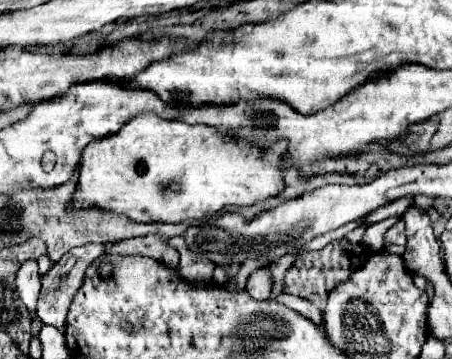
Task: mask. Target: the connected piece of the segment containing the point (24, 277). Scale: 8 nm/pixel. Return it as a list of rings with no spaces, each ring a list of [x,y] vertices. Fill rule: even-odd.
[[[26,261],[22,269],[18,271],[16,277],[16,287],[20,293],[20,299],[28,307],[30,319],[36,317],[36,301],[40,295],[40,275],[38,275],[38,263],[36,261]]]

